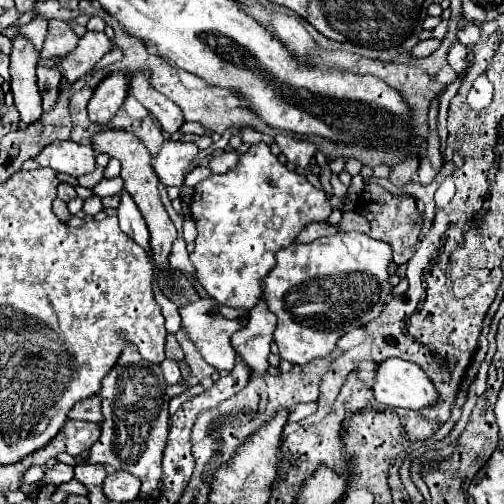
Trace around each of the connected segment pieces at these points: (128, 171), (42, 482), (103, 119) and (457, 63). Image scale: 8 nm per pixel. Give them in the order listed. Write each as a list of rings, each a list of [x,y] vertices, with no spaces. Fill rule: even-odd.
[[[106,130],[94,136],[92,146],[98,152],[106,152],[110,158],[120,160],[122,164],[122,172],[120,178],[124,180],[124,188],[128,190],[128,194],[134,198],[136,206],[140,208],[148,230],[150,230],[150,250],[152,250],[152,260],[154,264],[160,268],[160,272],[170,278],[172,276],[172,268],[168,262],[168,254],[172,248],[172,242],[176,240],[176,228],[166,212],[166,208],[160,202],[160,192],[158,192],[158,180],[156,180],[156,172],[152,172],[152,156],[150,152],[144,148],[144,144],[140,140],[136,140],[136,136],[132,132],[124,132],[124,130]]]
[[[56,464],[56,466],[52,466],[52,468],[46,468],[46,470],[44,470],[44,476],[36,482],[36,488],[30,490],[30,492],[26,492],[26,498],[36,500],[38,494],[40,494],[40,490],[42,490],[44,486],[48,486],[48,484],[60,486],[60,484],[72,480],[72,478],[74,478],[74,468],[68,466],[68,464]]]
[[[114,72],[106,76],[94,90],[88,102],[88,118],[94,124],[108,124],[120,110],[124,98],[128,96],[128,80],[124,72]]]
[[[454,40],[454,44],[448,48],[448,64],[460,74],[462,70],[466,70],[468,60],[466,60],[466,46],[460,40]]]

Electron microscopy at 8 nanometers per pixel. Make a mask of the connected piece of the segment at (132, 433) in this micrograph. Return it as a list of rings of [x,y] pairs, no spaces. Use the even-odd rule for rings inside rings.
[[[124,344],[120,360],[102,380],[102,434],[90,448],[88,460],[94,464],[110,464],[126,470],[142,480],[140,496],[156,494],[162,482],[162,452],[168,438],[168,396],[166,380],[160,364],[148,364],[134,344]]]

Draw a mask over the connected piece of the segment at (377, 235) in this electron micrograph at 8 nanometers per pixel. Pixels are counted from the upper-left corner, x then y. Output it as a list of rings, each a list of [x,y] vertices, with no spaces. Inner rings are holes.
[[[366,180],[364,182],[364,192],[358,196],[358,210],[356,212],[370,222],[370,228],[372,228],[370,238],[390,244],[392,262],[396,266],[406,264],[414,256],[424,214],[418,210],[416,200],[412,196],[408,196],[408,194],[392,194],[386,188],[382,188],[378,182]]]

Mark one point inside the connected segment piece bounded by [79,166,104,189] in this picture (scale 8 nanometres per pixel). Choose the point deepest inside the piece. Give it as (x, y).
(89, 180)

